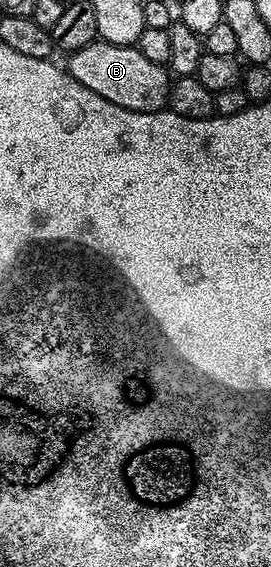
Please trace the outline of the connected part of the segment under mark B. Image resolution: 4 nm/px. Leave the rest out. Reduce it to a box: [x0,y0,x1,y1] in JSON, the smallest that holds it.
[65,40,172,112]

